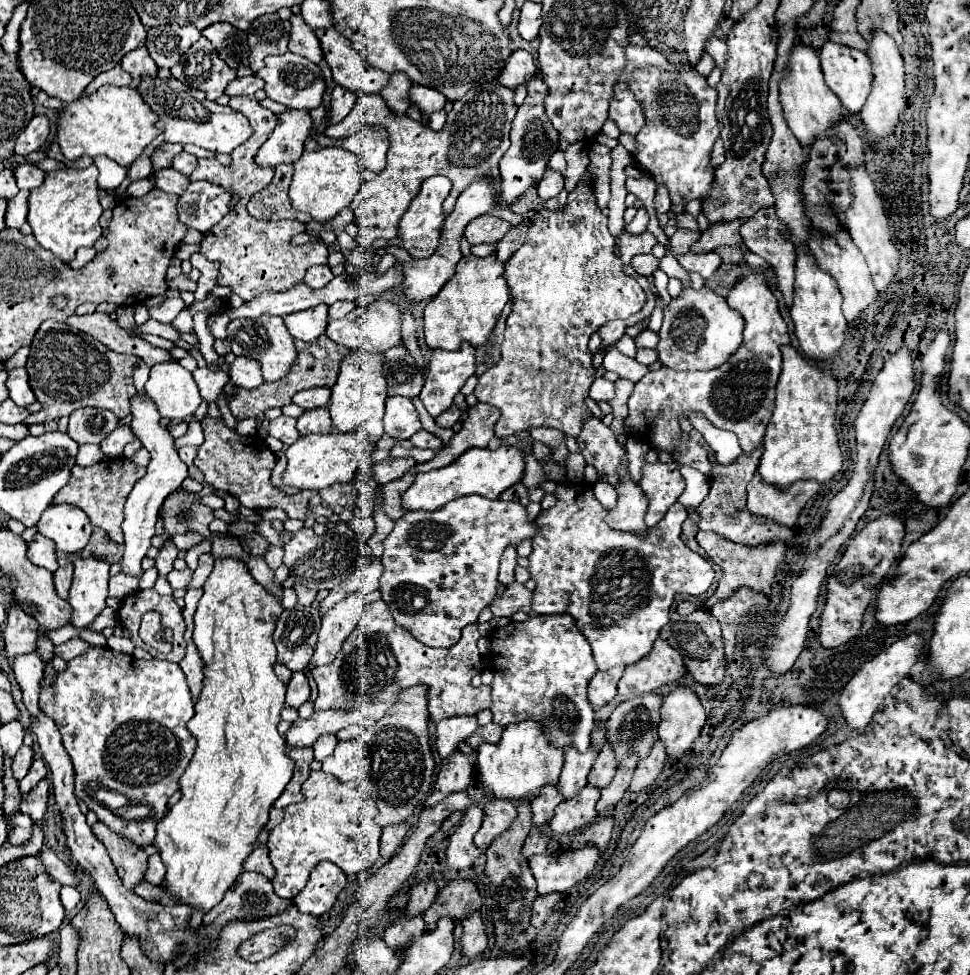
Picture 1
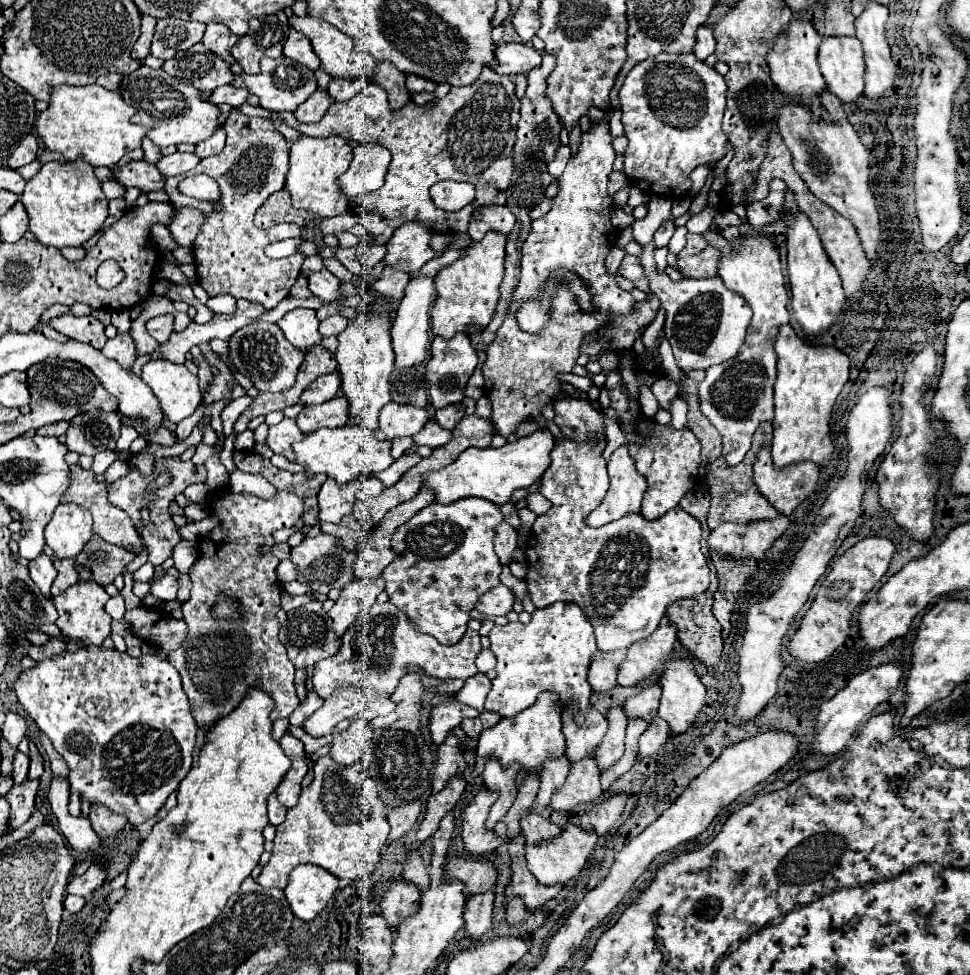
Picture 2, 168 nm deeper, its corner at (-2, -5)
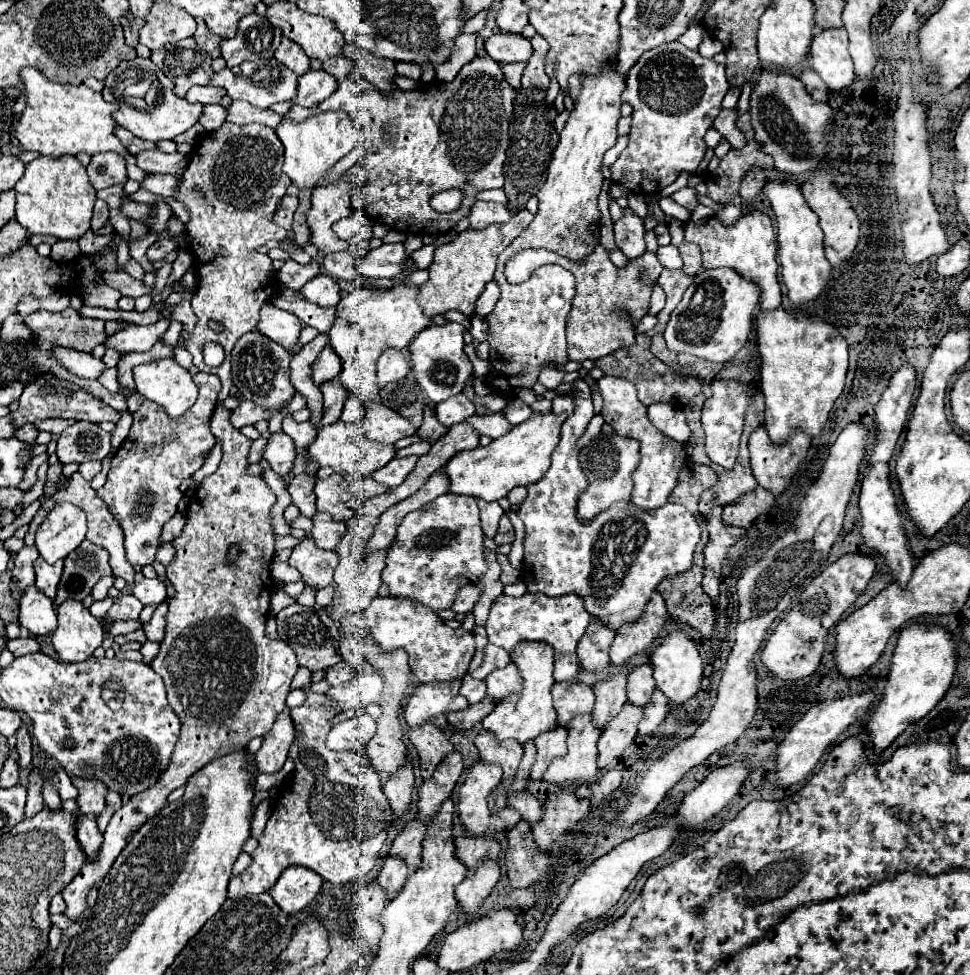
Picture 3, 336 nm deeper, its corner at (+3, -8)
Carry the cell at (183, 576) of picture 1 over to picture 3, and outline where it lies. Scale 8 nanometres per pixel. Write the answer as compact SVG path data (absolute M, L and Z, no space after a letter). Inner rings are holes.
M143 578L139 584L133 586L133 596L147 604L161 604L167 598L165 586L159 582L159 578Z

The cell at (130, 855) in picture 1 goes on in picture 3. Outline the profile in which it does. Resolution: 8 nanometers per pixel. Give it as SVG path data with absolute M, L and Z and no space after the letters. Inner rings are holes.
M71 778L73 786L79 790L77 804L83 814L99 816L105 810L105 794L107 788L103 782L95 782L95 778Z

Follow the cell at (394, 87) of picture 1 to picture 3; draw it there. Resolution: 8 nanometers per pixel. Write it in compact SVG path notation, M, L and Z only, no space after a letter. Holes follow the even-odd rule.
M345 42L343 54L349 56L353 60L353 64L361 68L363 76L369 82L373 82L379 90L383 90L383 92L391 90L391 82L397 74L395 62L391 62L389 58L379 58L375 54L369 54L367 50L363 50L359 46L351 46L351 42Z

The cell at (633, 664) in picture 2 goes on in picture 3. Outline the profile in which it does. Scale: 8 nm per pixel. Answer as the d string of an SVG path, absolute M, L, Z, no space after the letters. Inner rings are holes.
M655 590L655 594L651 596L651 602L647 602L647 606L643 608L643 618L615 632L615 638L609 650L611 664L615 668L621 668L627 658L651 648L651 644L659 640L659 634L665 624L665 616L667 616L665 602L661 594Z

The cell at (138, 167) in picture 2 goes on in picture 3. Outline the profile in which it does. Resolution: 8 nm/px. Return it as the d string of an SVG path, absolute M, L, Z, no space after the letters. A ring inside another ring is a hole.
M103 152L93 154L91 162L87 166L87 174L91 180L91 186L95 190L103 190L113 184L121 184L127 180L127 168L125 158L115 152Z

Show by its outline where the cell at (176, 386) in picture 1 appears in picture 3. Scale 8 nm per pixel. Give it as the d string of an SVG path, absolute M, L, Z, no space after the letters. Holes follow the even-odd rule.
M163 358L135 366L133 380L137 392L147 400L161 404L171 418L185 414L197 400L197 386L191 374L175 358Z

